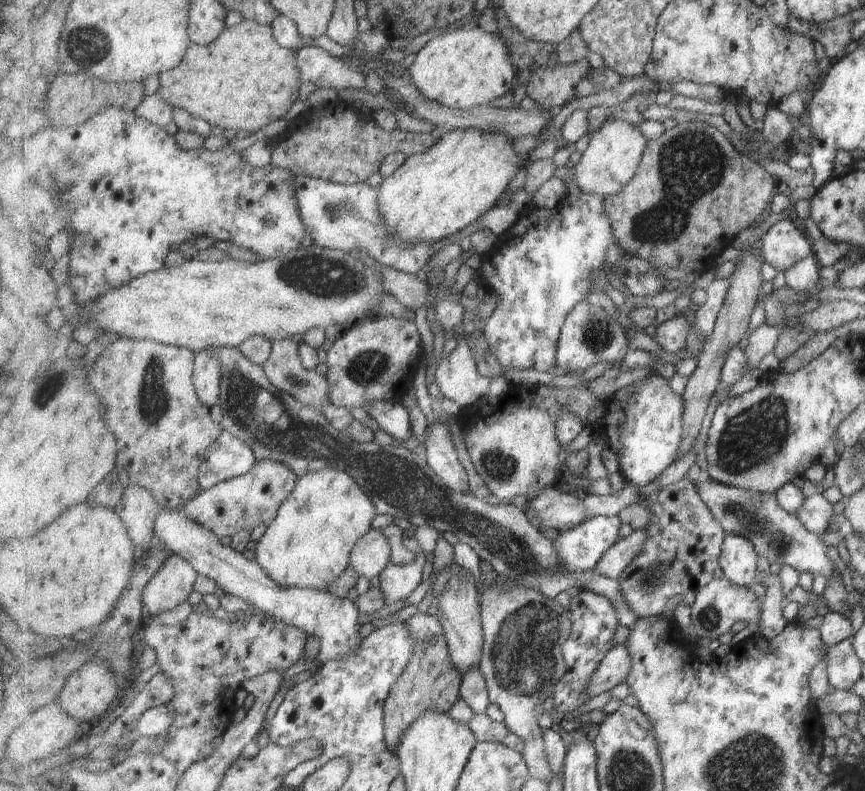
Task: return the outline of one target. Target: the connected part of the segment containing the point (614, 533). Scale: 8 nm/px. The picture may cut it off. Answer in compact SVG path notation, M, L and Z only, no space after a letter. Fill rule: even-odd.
M598 516L580 523L571 530L559 531L559 536L553 544L559 551L560 561L572 572L572 576L577 578L578 574L595 570L598 562L602 560L603 553L620 540L621 523L623 522L618 516Z

